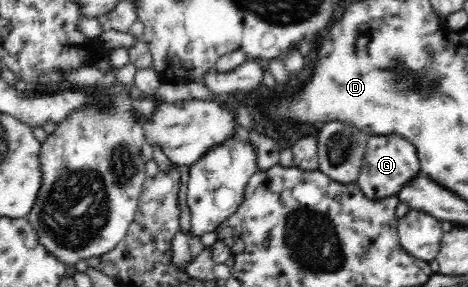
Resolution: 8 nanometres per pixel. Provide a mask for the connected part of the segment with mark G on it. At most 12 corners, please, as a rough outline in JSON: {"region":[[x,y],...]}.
{"region":[[397,134],[368,138],[357,186],[368,199],[395,195],[421,170]]}

